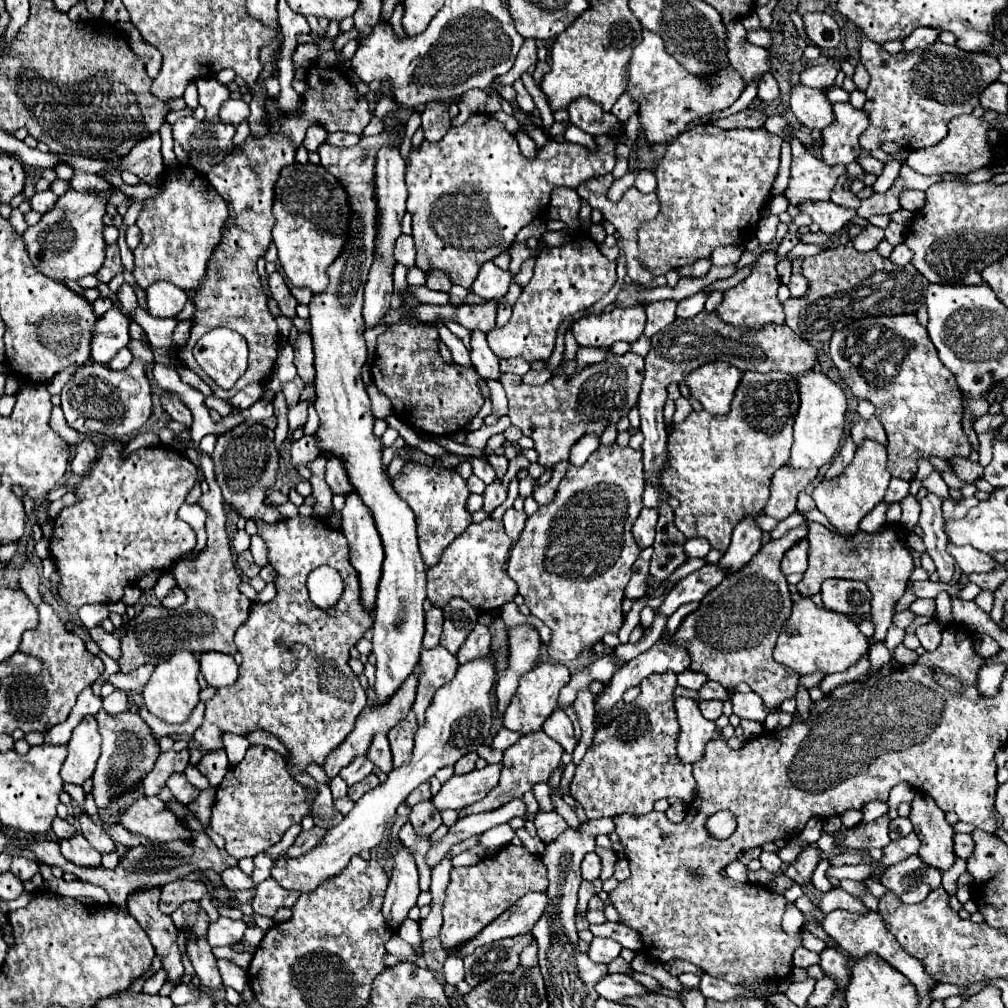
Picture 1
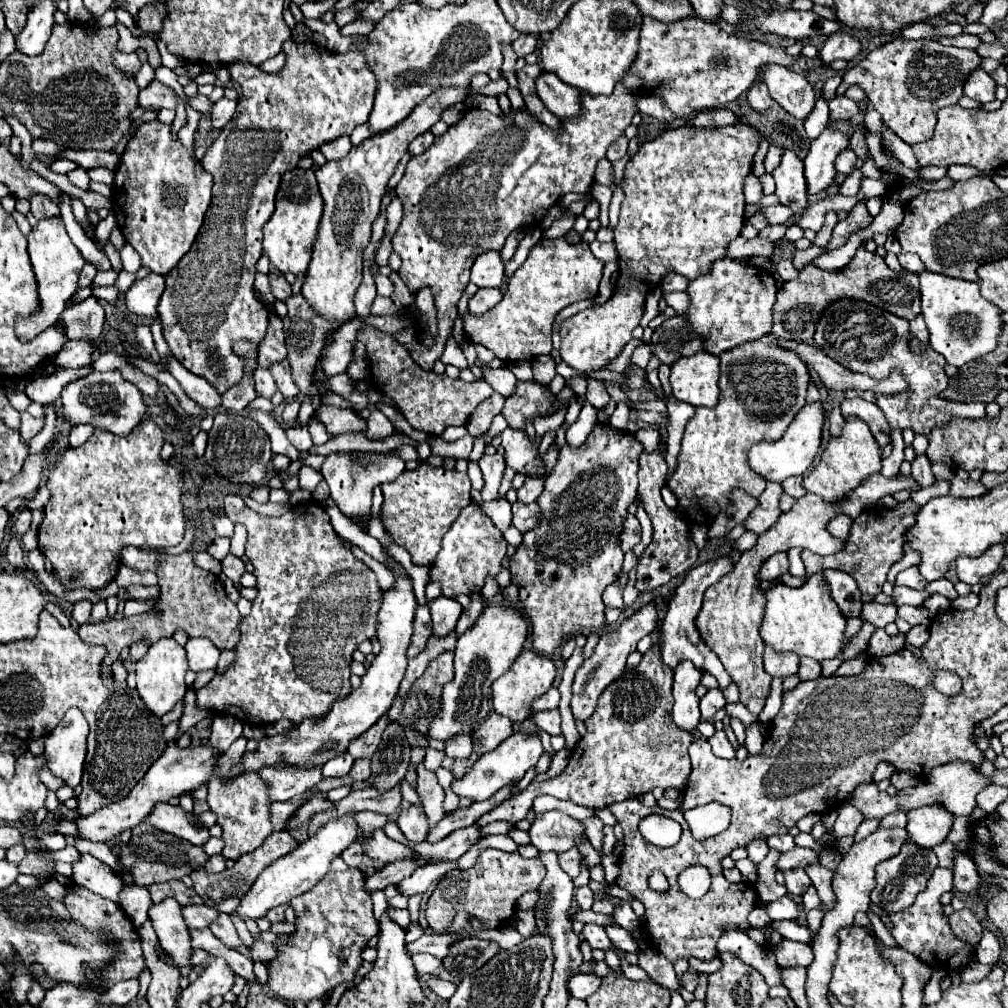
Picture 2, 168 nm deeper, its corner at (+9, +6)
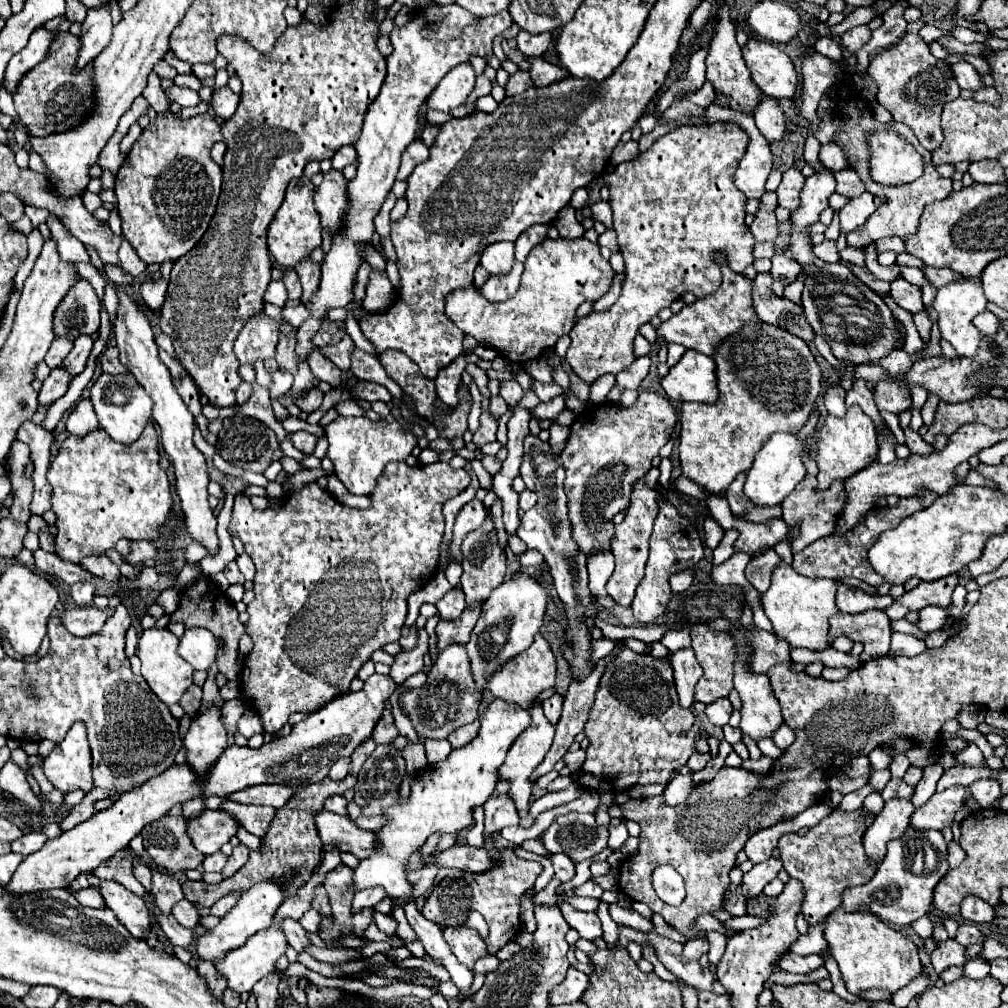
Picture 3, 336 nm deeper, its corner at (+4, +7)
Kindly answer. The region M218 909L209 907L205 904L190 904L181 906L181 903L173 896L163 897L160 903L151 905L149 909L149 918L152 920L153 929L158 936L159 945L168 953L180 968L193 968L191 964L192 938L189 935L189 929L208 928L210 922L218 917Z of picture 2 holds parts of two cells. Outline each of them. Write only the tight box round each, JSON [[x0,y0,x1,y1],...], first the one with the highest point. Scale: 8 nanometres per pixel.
[[149,896,193,968],[182,904,218,929]]

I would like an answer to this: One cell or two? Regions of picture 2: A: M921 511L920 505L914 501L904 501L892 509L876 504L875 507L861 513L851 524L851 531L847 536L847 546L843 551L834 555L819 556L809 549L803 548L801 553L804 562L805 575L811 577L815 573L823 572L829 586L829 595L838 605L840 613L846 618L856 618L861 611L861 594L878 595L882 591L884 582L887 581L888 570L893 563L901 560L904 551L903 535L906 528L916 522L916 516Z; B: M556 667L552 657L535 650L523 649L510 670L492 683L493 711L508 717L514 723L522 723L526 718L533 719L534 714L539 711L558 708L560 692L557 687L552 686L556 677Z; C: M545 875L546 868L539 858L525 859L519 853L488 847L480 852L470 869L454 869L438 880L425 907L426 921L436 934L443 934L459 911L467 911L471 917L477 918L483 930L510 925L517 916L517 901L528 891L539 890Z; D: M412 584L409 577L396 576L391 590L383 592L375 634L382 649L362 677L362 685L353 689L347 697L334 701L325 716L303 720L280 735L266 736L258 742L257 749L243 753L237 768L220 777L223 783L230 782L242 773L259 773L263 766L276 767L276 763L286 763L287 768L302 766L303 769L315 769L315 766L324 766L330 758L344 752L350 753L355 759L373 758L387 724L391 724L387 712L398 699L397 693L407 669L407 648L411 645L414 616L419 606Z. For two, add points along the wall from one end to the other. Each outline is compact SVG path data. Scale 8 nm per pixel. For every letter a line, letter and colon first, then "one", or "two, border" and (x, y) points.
A: two, border (822, 571), (827, 568), (844, 570), (856, 583), (861, 593)
B: two, border (552, 687), (532, 702), (529, 706), (527, 718)
C: one
D: two, border (386, 714), (383, 714), (356, 737), (349, 744), (348, 751)

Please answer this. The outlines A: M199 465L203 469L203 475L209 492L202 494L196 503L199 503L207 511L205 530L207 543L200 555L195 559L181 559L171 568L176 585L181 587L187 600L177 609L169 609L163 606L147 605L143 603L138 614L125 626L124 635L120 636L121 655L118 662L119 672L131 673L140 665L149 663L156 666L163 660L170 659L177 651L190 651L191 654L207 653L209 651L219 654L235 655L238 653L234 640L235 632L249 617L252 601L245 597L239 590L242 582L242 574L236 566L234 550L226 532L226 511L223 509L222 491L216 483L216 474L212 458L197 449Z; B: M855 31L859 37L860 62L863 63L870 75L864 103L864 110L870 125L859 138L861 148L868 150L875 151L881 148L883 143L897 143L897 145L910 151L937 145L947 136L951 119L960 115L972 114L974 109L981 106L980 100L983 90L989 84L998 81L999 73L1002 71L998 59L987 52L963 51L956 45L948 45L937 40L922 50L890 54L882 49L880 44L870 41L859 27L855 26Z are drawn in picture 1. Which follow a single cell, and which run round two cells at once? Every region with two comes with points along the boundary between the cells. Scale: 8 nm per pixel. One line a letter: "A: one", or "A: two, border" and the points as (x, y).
A: one
B: one

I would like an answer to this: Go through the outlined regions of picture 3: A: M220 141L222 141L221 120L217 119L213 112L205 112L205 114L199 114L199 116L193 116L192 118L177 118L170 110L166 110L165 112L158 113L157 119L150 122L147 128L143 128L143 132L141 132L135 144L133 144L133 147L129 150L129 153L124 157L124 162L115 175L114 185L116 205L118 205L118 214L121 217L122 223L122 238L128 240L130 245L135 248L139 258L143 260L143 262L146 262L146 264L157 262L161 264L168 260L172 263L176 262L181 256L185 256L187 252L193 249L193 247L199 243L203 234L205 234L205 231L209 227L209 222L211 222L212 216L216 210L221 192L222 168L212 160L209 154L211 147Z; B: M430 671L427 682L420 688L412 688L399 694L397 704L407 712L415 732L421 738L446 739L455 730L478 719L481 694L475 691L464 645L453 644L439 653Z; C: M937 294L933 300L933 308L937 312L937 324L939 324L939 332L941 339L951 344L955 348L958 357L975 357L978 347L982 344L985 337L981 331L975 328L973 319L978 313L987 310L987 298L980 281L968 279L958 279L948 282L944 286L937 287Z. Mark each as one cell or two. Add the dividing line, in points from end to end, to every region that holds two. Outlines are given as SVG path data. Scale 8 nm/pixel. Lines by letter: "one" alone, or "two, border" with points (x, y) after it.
A: one
B: one
C: one

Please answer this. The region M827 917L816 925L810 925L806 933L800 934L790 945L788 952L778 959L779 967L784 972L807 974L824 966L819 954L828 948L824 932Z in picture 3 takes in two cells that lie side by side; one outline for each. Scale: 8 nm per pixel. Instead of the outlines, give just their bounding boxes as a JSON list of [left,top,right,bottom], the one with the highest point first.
[[788,917,828,955],[778,951,824,974]]

